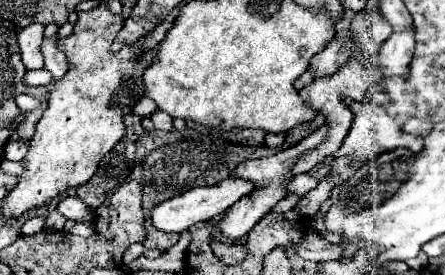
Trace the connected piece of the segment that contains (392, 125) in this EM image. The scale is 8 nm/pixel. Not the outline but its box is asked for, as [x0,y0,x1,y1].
[335,99,423,163]

